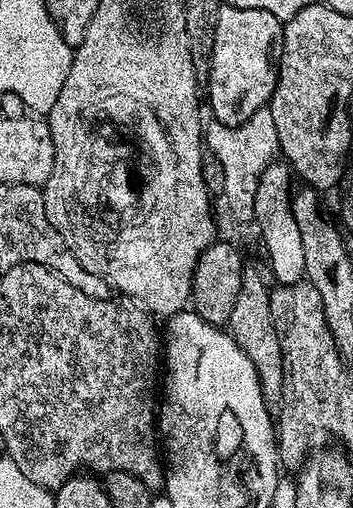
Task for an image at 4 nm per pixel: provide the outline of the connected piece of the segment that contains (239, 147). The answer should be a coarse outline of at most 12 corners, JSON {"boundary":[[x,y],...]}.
{"boundary":[[269,106],[204,143],[233,217],[253,222],[261,173],[279,154]]}

